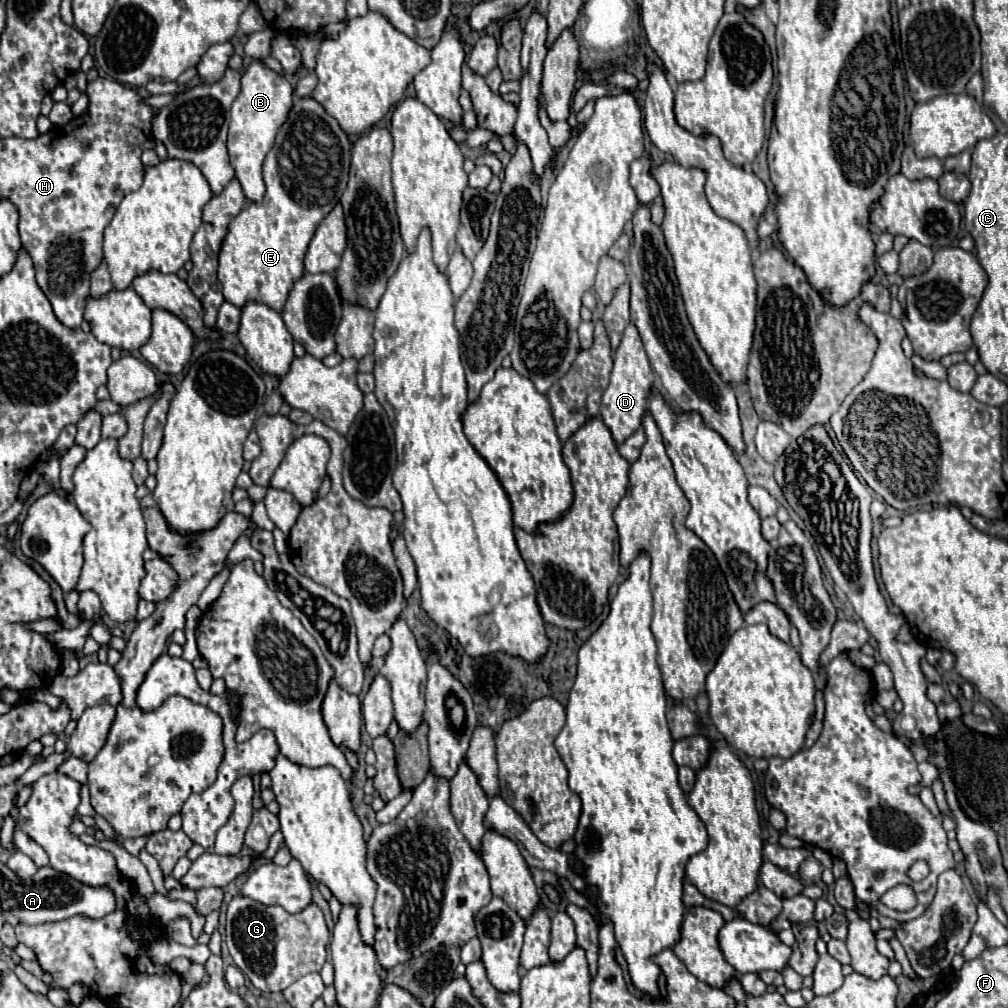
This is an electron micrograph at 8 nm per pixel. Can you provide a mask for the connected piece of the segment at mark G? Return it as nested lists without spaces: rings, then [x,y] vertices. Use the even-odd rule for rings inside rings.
[[[236,896],[230,902],[226,912],[226,944],[228,944],[230,956],[234,958],[234,964],[250,978],[250,982],[260,992],[282,992],[300,976],[310,972],[320,972],[320,968],[326,962],[328,940],[330,940],[330,932],[326,928],[320,908],[314,902],[298,914],[288,914],[280,906],[264,906],[264,904],[258,904],[256,900]]]

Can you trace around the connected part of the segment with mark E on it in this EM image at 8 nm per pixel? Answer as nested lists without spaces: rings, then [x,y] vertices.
[[[298,98],[294,102],[294,108],[290,110],[290,116],[286,120],[286,124],[280,128],[276,142],[272,146],[272,150],[268,152],[266,160],[264,160],[264,182],[266,182],[266,194],[264,200],[260,204],[256,202],[248,202],[248,206],[230,222],[228,228],[228,236],[222,242],[222,250],[220,250],[220,266],[218,266],[218,278],[222,282],[222,294],[226,298],[226,302],[234,304],[236,308],[244,308],[248,302],[260,302],[270,306],[276,312],[282,312],[284,304],[286,304],[286,296],[290,294],[290,288],[294,286],[294,280],[300,280],[304,276],[304,256],[306,256],[306,248],[316,232],[316,226],[322,222],[322,216],[326,216],[326,212],[330,212],[330,208],[334,208],[334,204],[338,204],[346,184],[348,184],[348,168],[350,168],[350,140],[344,134],[344,130],[338,126],[338,122],[326,114],[326,110],[314,100],[314,98]]]

